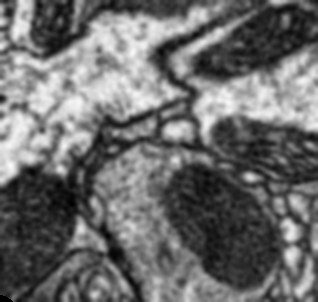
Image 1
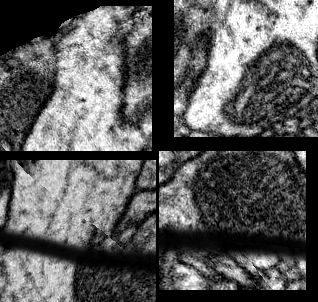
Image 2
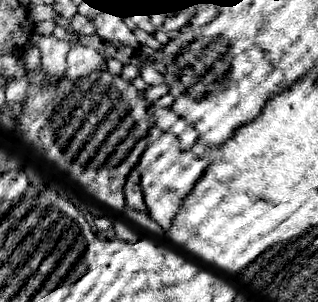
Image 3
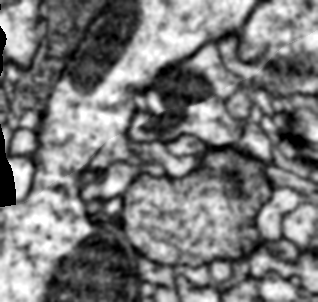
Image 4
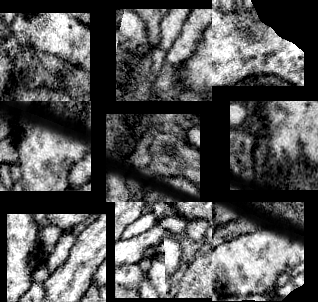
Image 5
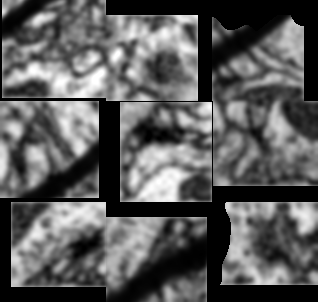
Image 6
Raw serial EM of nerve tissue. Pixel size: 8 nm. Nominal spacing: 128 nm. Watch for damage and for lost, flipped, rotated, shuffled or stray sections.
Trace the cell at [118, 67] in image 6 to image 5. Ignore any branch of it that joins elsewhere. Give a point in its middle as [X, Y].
[139, 226]

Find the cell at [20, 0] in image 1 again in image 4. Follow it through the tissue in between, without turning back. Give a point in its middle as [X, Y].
[15, 27]

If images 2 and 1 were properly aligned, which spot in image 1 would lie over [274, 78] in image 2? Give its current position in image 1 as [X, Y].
[298, 146]

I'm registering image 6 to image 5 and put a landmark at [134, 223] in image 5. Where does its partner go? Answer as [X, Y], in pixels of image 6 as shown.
[73, 32]

